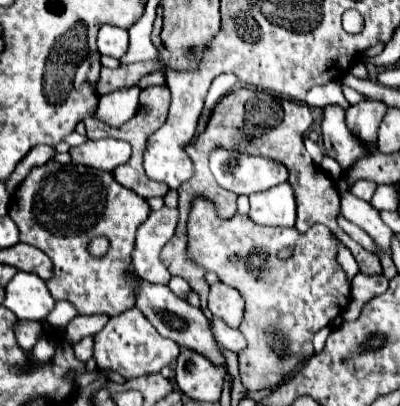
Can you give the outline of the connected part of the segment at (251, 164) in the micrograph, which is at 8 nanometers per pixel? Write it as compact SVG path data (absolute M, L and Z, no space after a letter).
M217 148L209 158L217 184L237 196L251 196L281 182L287 182L287 168L263 156L249 156Z

